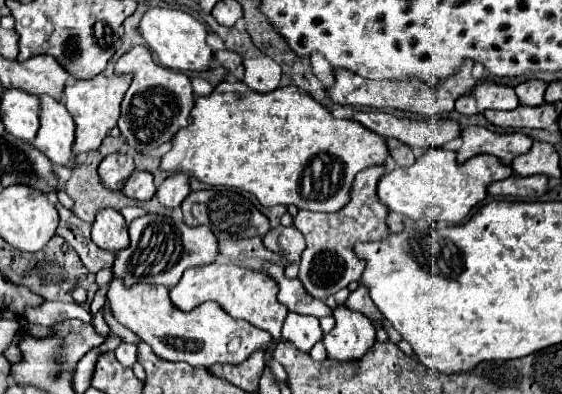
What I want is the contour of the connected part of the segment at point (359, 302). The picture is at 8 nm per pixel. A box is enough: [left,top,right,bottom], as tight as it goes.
[346,282,382,320]

